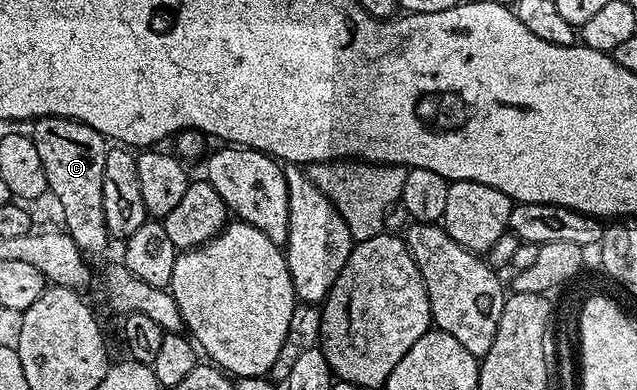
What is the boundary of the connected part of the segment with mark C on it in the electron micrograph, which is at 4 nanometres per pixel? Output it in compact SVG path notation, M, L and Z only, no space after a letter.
M52 115L34 120L32 127L35 128L30 128L29 134L37 145L37 157L41 157L41 165L45 169L48 192L52 196L55 194L55 199L59 202L66 234L71 236L84 256L101 254L109 242L103 200L108 140L89 125Z

